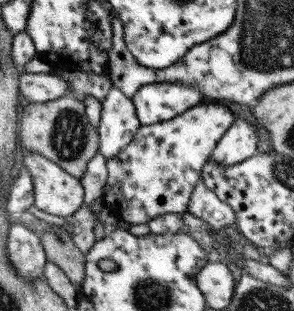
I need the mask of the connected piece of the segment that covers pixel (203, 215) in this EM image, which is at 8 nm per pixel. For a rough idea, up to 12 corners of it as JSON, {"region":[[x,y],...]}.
{"region":[[203,180],[186,212],[216,230],[234,225],[234,210]]}

